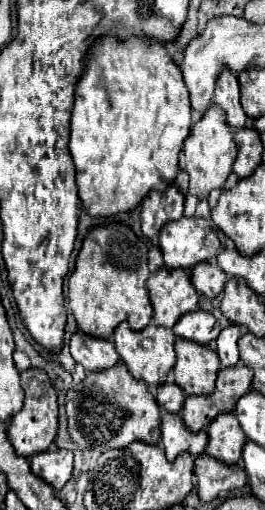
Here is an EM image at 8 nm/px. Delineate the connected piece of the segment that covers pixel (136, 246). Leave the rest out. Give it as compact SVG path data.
M114 223L108 227L96 227L88 233L76 259L76 269L68 279L68 305L82 331L72 335L70 353L86 371L104 371L120 361L114 343L106 339L110 339L122 321L128 321L134 331L140 331L150 323L152 305L146 289L146 279L150 277L146 253L146 243L126 225Z

